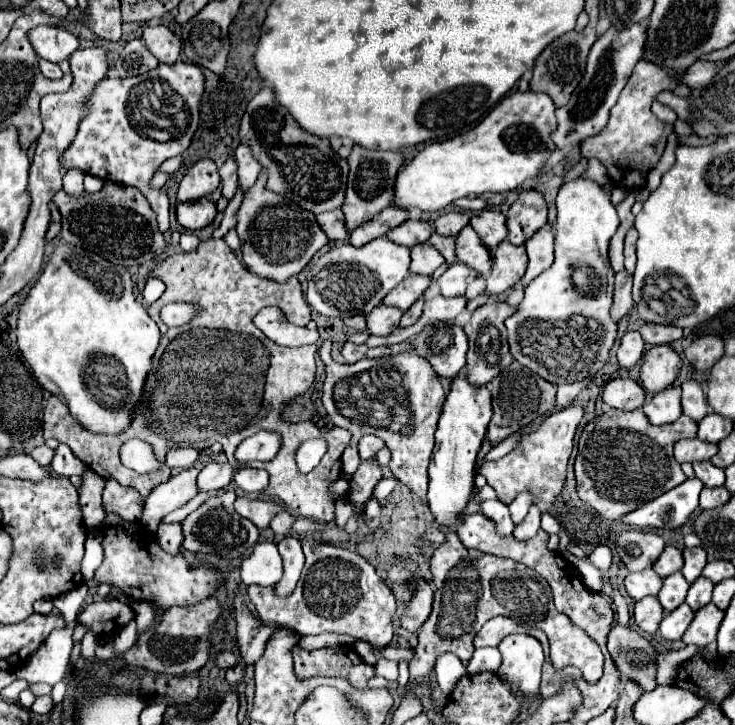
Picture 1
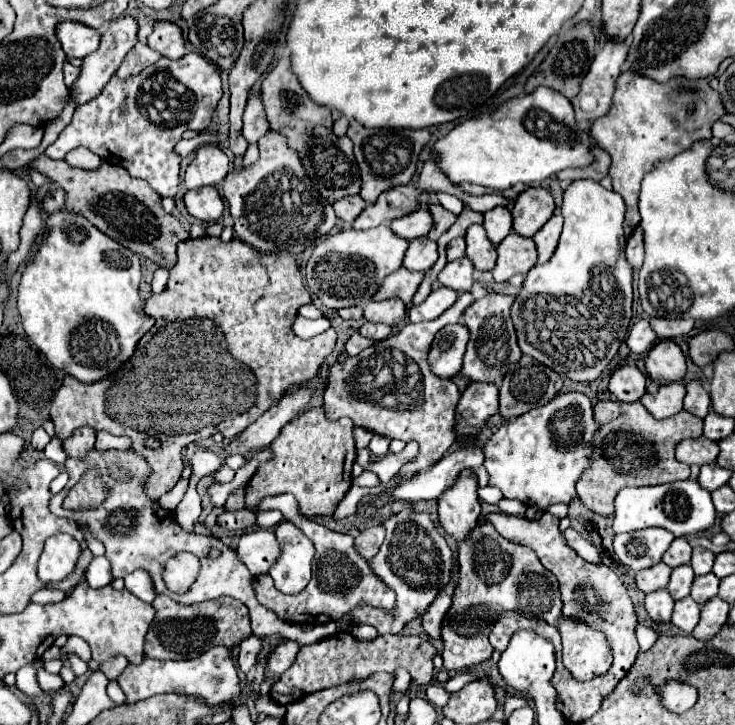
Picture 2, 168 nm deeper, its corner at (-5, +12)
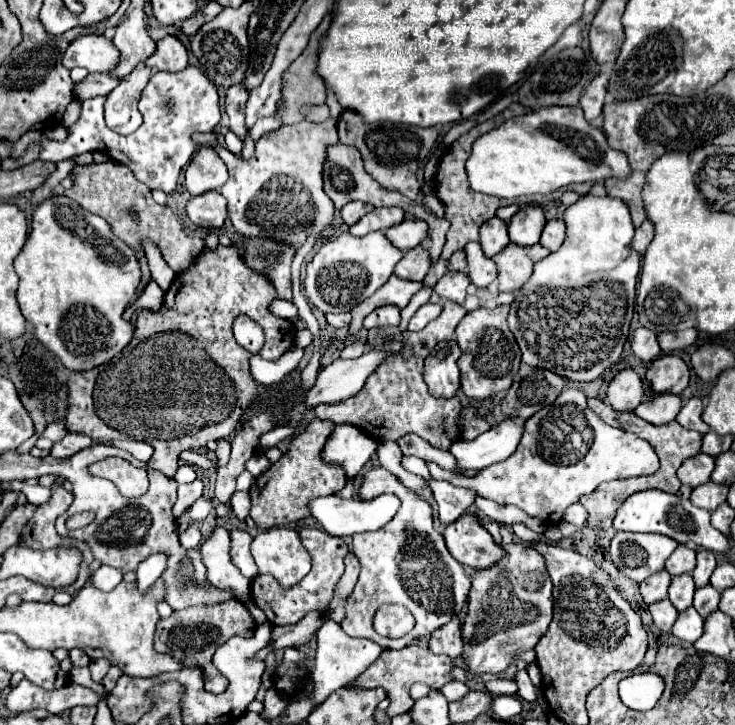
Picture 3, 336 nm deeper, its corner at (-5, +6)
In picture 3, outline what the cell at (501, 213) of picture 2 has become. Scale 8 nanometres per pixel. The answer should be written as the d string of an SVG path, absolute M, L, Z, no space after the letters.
M494 216L480 226L480 246L488 258L492 258L500 250L504 250L508 244L510 244L510 240L508 240L508 232L506 232L506 222L502 222L500 218Z

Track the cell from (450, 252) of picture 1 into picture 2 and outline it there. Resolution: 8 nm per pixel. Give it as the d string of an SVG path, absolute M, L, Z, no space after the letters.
M460 236L460 238L454 238L454 240L450 240L450 244L448 244L448 248L446 248L446 254L448 254L448 260L458 260L458 258L462 258L464 256L464 238Z

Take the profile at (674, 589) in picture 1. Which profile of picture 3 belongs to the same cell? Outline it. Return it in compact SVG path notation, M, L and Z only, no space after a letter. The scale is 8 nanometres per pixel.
M682 574L678 578L672 578L668 598L676 606L676 610L686 610L692 606L692 596L694 596L694 580L690 574Z

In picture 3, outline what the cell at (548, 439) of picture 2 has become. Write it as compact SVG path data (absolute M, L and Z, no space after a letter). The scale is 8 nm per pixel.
M564 388L552 406L542 408L526 420L522 442L512 456L480 470L476 476L466 478L458 472L444 472L434 462L427 463L434 478L472 488L482 498L490 498L498 504L516 506L528 516L540 518L546 526L560 524L564 510L578 502L580 496L590 494L600 482L654 474L658 466L658 456L646 440L608 426L600 416L588 410L586 396L572 388Z

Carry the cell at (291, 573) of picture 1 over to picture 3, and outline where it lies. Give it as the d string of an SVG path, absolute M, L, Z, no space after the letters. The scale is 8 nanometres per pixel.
M270 528L260 532L250 552L259 574L271 574L284 588L297 584L310 571L311 556L292 528Z

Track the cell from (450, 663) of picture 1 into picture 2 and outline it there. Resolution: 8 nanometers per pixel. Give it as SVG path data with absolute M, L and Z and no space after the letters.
M430 684L430 686L426 688L426 698L428 698L436 708L442 708L442 706L448 704L450 692L446 692L440 684Z

